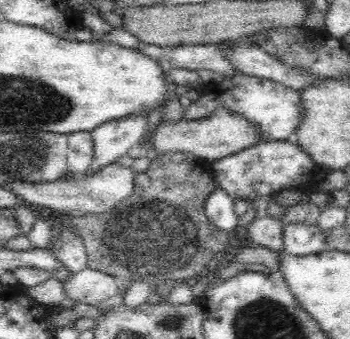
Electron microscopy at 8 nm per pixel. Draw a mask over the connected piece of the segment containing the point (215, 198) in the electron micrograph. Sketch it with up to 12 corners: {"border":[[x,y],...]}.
{"border":[[214,189],[204,215],[220,230],[232,230],[238,219],[236,198]]}

